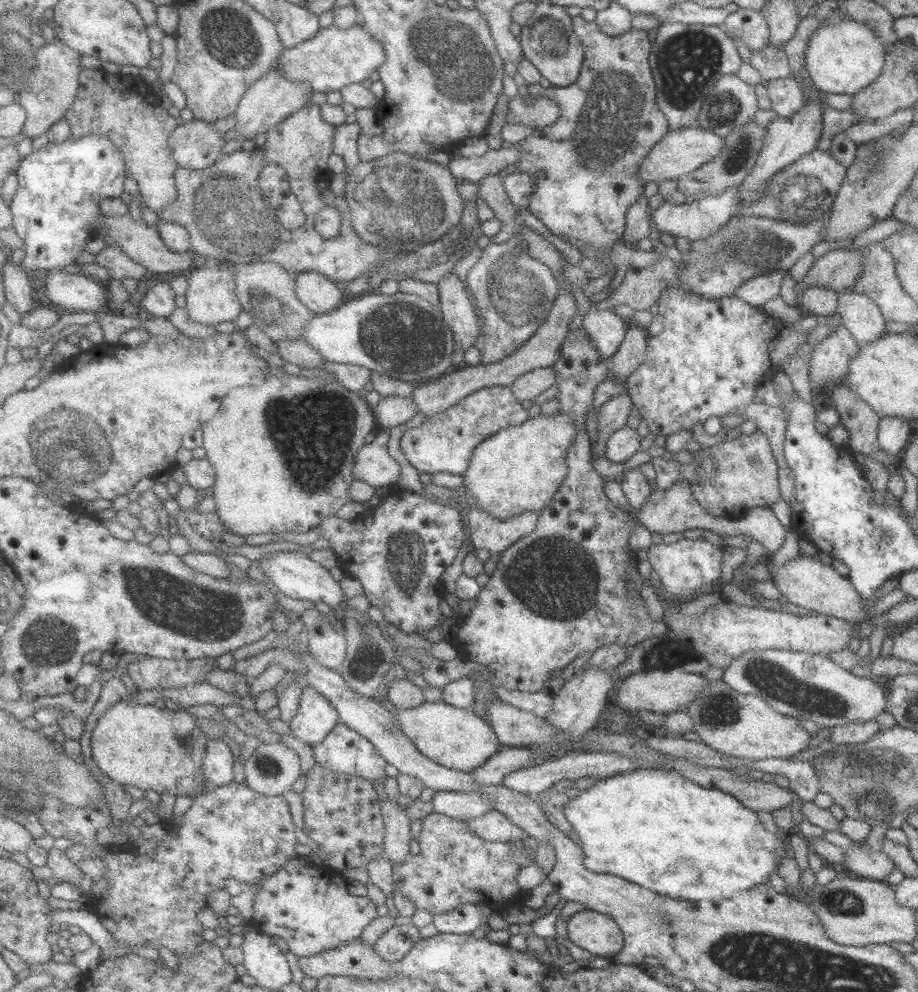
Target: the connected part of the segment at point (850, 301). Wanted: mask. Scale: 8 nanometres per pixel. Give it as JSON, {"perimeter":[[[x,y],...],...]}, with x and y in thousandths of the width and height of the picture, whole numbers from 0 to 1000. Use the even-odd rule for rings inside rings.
{"perimeter":[[[930,292],[915,296],[911,299],[910,316],[914,318],[915,328],[927,336],[936,349],[950,346],[964,336],[964,323],[943,296]]]}

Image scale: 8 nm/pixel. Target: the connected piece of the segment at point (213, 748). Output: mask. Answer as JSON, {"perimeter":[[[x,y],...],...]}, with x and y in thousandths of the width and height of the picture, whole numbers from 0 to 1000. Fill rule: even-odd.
{"perimeter":[[[230,745],[227,760],[222,764],[221,779],[232,793],[242,793],[254,788],[254,754],[237,745]]]}

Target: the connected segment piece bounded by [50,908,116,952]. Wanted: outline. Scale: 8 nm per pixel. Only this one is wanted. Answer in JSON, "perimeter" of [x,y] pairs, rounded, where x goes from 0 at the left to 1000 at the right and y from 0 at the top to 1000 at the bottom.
{"perimeter":[[[95,915],[77,916],[56,916],[54,924],[59,931],[71,931],[72,933],[85,933],[93,940],[102,952],[108,953],[114,960],[125,957],[126,948],[113,934],[113,931],[105,920]]]}

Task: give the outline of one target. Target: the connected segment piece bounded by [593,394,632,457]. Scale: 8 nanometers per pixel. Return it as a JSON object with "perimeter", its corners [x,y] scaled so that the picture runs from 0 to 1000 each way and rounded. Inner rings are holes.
{"perimeter":[[[684,397],[668,399],[659,404],[648,416],[651,427],[651,440],[646,444],[646,459],[657,461],[661,441],[681,429],[681,423],[687,415],[687,401]]]}

